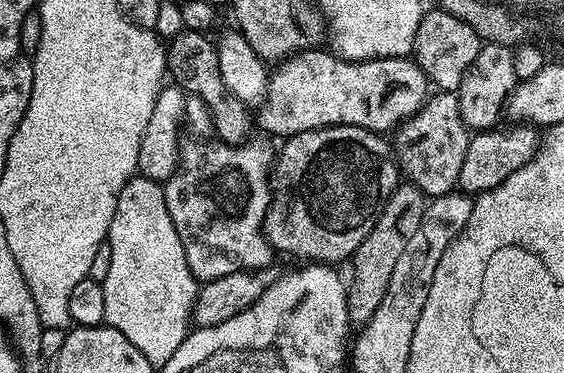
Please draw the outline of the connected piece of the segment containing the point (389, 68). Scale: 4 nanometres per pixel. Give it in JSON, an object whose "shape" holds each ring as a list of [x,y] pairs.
{"shape":[[[327,48],[304,50],[274,67],[268,80],[267,99],[258,109],[257,122],[280,139],[297,132],[321,130],[328,126],[356,126],[376,132],[394,131],[420,110],[429,97],[429,83],[423,69],[410,57],[348,60]]]}

